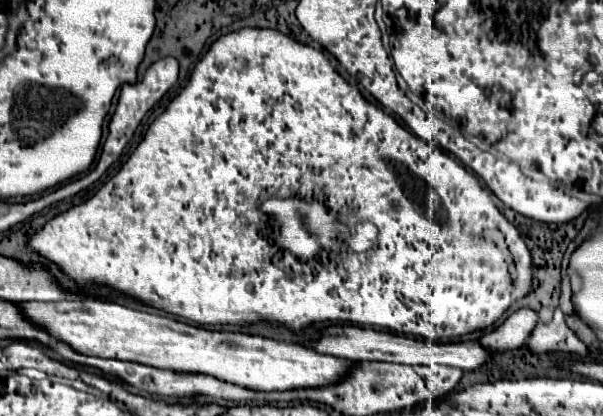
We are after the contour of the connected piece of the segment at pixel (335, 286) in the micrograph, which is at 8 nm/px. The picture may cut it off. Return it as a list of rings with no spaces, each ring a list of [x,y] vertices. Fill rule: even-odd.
[[[249,27],[223,35],[209,47],[203,59],[195,65],[187,87],[169,103],[167,111],[149,125],[143,141],[137,145],[121,171],[109,179],[109,183],[105,183],[89,201],[53,217],[45,227],[41,227],[31,237],[31,247],[49,263],[57,263],[67,275],[75,279],[79,287],[87,285],[89,281],[111,285],[113,289],[137,297],[143,303],[181,315],[195,325],[243,325],[267,319],[301,331],[315,321],[343,321],[353,325],[391,329],[397,333],[411,333],[429,341],[451,341],[469,331],[493,325],[503,317],[515,299],[529,293],[533,277],[531,255],[519,237],[519,231],[505,219],[503,213],[499,213],[491,195],[479,185],[471,171],[467,171],[463,165],[459,165],[457,159],[439,147],[405,131],[391,115],[379,107],[367,103],[361,93],[331,67],[323,51],[301,45],[273,29]],[[301,213],[310,221],[308,232],[300,222]]]

